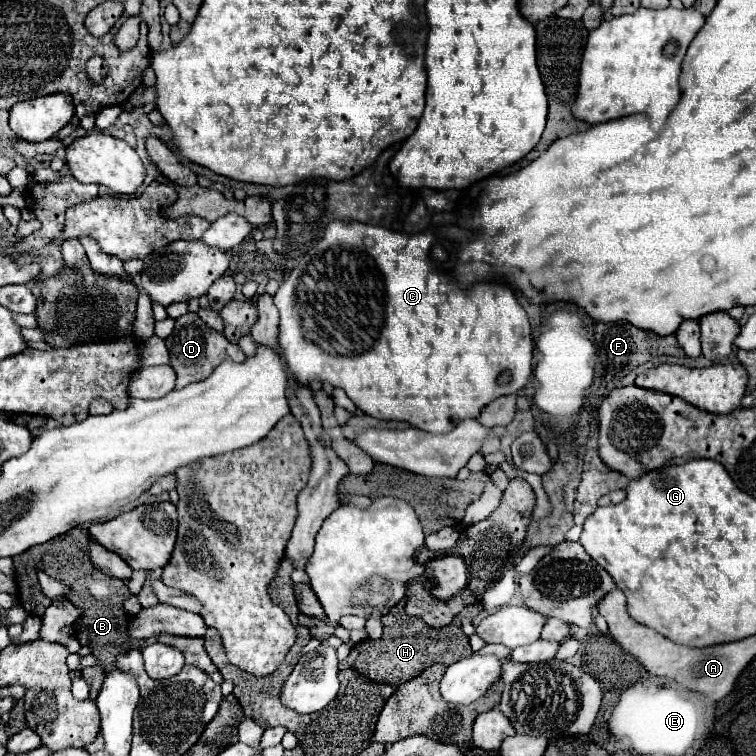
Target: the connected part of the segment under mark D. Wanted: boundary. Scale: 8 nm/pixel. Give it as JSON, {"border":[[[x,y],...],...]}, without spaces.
{"border":[[[185,314],[175,320],[175,330],[167,338],[167,348],[171,354],[171,366],[177,372],[177,388],[185,388],[191,382],[205,380],[223,360],[245,360],[245,354],[237,344],[231,344],[223,334],[209,328],[197,314]]]}

